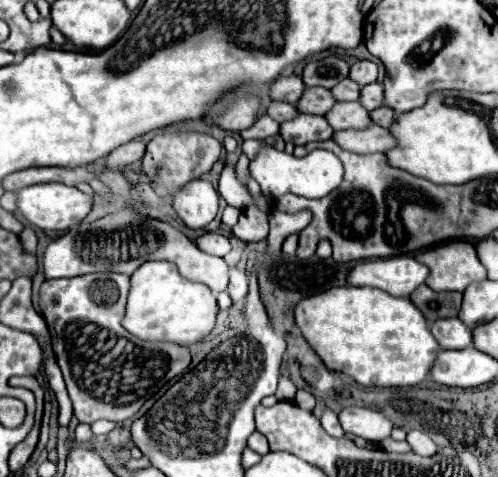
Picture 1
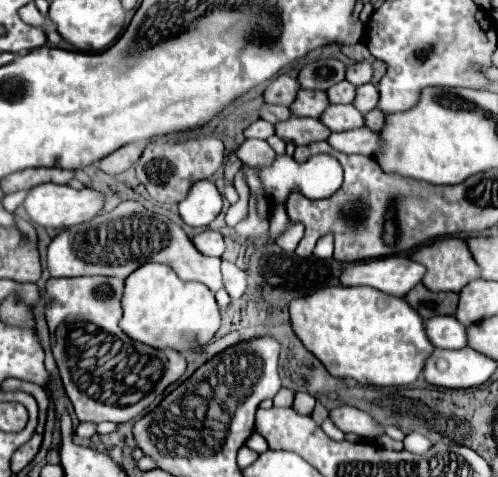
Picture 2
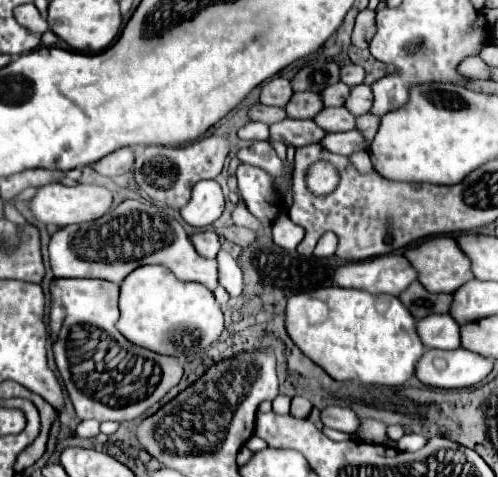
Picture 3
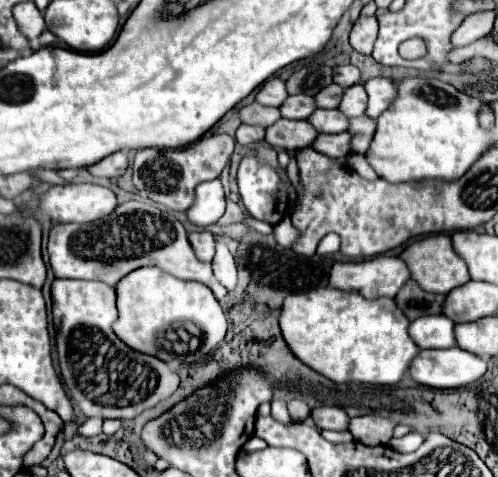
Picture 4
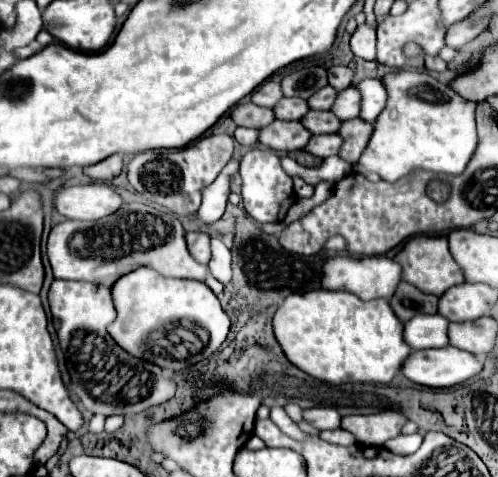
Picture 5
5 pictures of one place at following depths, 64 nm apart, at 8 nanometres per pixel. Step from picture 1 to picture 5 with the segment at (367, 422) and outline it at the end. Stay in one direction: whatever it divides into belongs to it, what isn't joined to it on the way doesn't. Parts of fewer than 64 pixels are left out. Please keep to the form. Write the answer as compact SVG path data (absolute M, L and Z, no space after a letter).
M310 408L302 412L302 420L316 430L336 430L340 428L340 414L334 408Z

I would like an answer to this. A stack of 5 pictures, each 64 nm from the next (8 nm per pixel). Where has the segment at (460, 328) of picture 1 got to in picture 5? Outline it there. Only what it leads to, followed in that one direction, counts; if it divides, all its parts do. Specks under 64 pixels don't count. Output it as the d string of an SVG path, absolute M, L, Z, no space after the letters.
M414 316L404 324L404 340L412 350L448 346L448 320L444 316Z

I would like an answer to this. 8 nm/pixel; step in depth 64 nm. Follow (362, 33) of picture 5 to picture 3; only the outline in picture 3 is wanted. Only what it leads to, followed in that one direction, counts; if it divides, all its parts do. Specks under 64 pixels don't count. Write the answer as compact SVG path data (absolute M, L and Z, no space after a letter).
M362 10L356 16L356 24L354 24L354 32L352 32L352 44L360 50L366 50L370 46L370 40L376 34L376 20L374 20L376 12L372 10Z

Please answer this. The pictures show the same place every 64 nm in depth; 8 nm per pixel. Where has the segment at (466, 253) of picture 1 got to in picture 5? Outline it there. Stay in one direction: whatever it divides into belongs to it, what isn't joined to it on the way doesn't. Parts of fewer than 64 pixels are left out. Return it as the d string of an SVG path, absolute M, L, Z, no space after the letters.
M414 236L410 238L404 248L394 256L394 260L402 266L402 280L420 288L422 292L442 296L450 286L462 284L464 276L460 266L454 262L446 236Z

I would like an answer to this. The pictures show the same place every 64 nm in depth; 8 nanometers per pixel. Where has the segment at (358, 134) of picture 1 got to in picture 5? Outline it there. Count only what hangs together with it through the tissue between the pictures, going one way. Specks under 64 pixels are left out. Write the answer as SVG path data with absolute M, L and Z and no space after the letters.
M324 134L324 136L312 136L308 140L308 144L304 146L304 152L316 156L316 158L328 158L328 156L336 156L340 150L342 138L336 134Z

